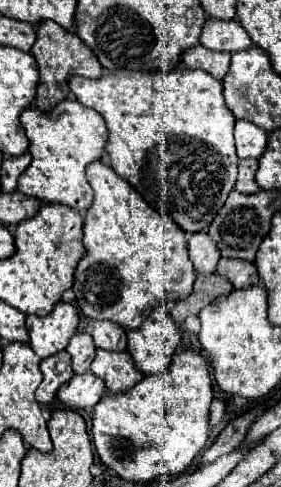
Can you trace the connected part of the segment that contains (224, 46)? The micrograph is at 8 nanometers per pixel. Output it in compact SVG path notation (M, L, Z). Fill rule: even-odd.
M209 18L203 24L199 42L205 48L221 52L237 52L253 46L249 34L237 20L215 20L215 18Z

